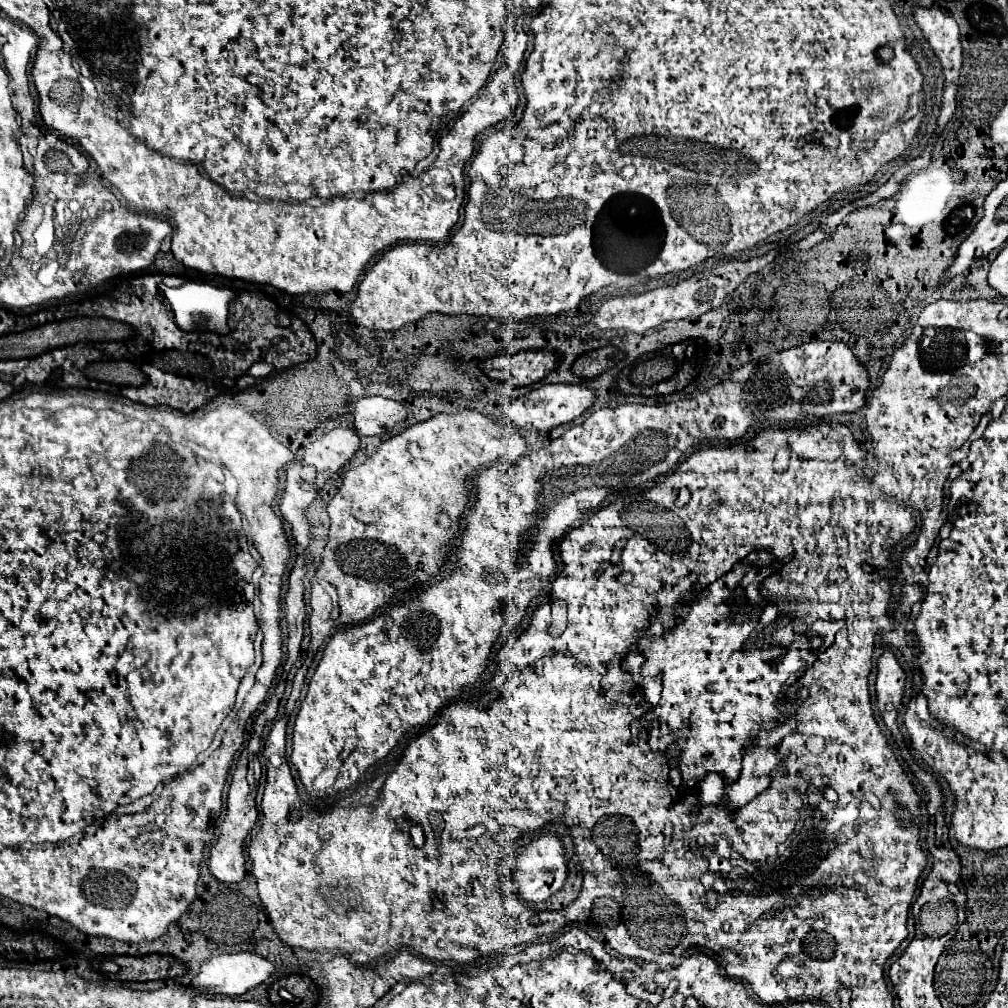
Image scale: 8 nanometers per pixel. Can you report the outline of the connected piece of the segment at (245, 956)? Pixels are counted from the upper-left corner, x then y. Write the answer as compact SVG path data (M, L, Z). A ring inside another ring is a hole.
M222 953L200 965L194 985L210 995L236 997L260 985L274 971L274 965L256 953Z

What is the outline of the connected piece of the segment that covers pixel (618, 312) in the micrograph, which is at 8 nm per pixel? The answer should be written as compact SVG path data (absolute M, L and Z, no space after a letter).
M732 263L732 269L726 269L726 275L714 273L714 271L704 271L698 273L696 277L684 279L678 285L668 285L668 287L658 287L640 295L630 295L630 297L612 297L602 303L602 307L594 313L592 323L598 329L626 329L634 333L644 333L652 327L658 327L664 321L670 319L696 319L702 313L716 309L722 305L724 297L750 273L748 263Z

